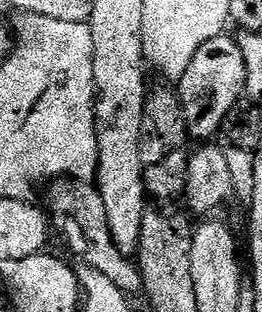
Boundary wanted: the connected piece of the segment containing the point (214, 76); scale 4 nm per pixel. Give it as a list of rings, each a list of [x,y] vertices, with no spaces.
[[[222,34],[199,46],[199,54],[191,58],[187,74],[183,74],[179,81],[179,95],[190,137],[197,142],[212,141],[213,135],[224,129],[229,111],[237,107],[239,98],[245,96],[243,50],[239,50],[232,35]]]

